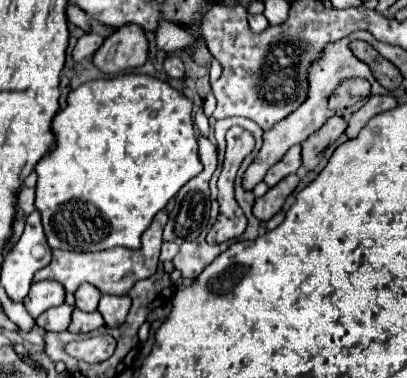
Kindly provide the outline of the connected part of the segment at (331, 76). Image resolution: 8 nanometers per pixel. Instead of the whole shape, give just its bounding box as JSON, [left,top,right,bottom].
[242,36,388,190]

